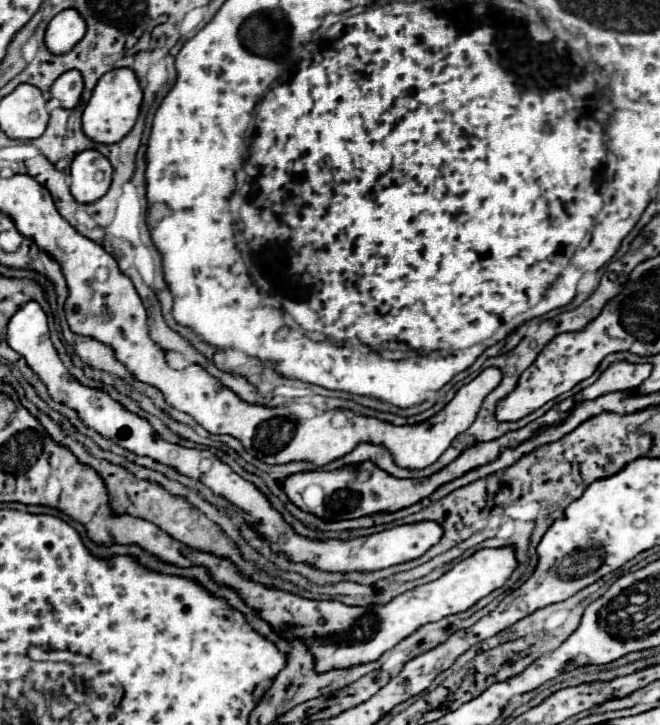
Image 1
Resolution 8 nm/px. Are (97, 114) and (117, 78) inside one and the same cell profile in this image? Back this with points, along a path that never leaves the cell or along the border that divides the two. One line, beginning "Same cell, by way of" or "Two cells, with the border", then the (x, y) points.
Same cell, by way of (115, 97)

